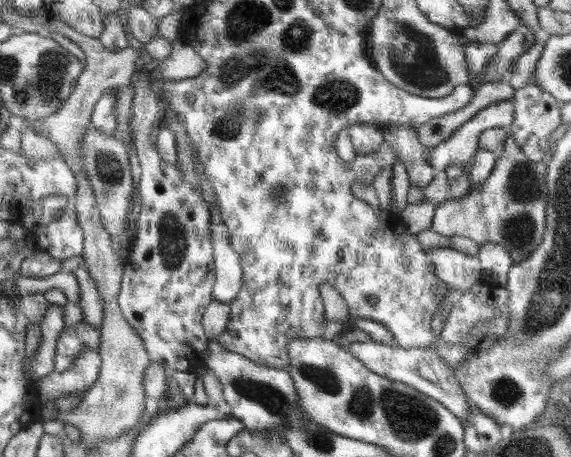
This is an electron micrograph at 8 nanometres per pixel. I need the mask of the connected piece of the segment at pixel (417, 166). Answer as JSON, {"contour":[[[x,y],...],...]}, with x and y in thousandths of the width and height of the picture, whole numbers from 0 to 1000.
{"contour":[[[685,271],[671,280],[671,309],[694,326],[694,350],[711,363],[720,405],[743,414],[757,396],[758,365],[744,346],[746,326],[732,309],[727,284],[716,274]]]}

